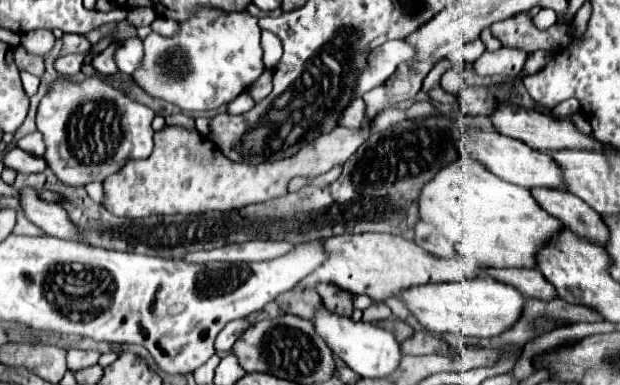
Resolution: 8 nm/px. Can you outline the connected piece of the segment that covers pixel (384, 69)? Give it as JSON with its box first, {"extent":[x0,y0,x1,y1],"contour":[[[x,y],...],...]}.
{"extent":[358,41,416,97],"contour":[[[388,41],[382,47],[374,49],[368,55],[368,67],[364,69],[364,75],[360,75],[360,87],[358,87],[358,97],[364,95],[366,91],[378,87],[384,83],[400,63],[410,61],[416,57],[416,47],[412,47],[408,41]]]}

